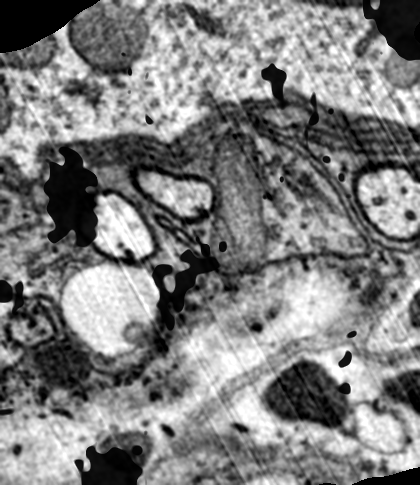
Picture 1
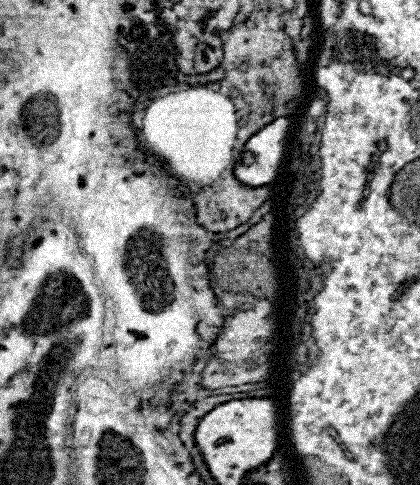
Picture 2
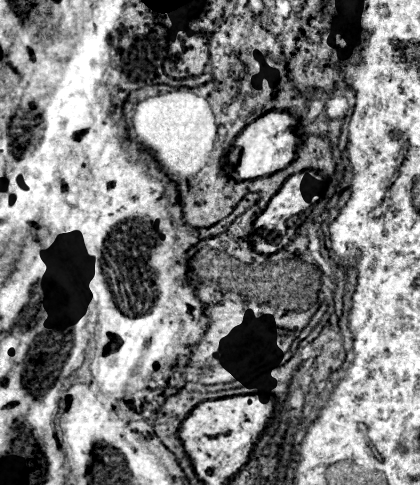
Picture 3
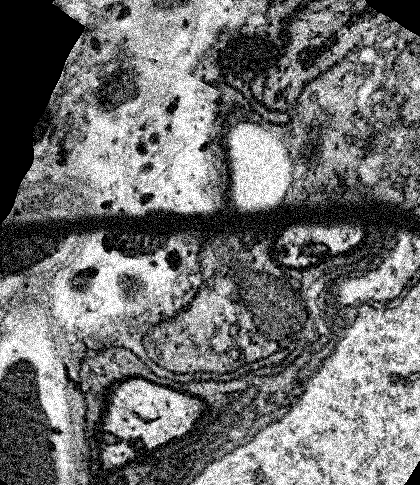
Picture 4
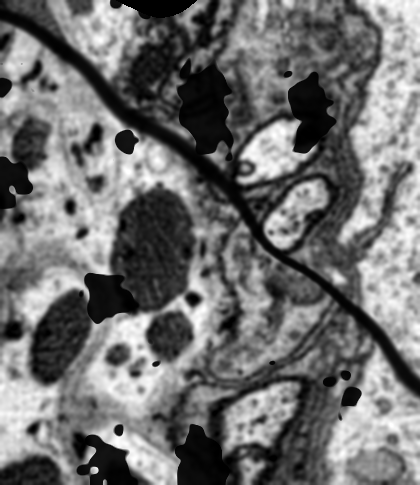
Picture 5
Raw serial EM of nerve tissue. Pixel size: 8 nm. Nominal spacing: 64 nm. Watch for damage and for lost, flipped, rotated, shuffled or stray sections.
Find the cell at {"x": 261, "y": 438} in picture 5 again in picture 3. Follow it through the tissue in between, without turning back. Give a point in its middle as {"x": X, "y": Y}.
{"x": 219, "y": 436}

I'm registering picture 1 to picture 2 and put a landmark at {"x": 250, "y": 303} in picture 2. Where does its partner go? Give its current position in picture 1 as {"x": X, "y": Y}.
{"x": 266, "y": 224}

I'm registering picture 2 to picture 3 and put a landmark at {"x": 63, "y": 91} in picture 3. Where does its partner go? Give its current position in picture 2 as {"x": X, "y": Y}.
{"x": 76, "y": 92}

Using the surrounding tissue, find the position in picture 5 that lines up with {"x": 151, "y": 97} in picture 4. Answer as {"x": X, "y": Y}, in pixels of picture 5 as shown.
{"x": 66, "y": 120}

